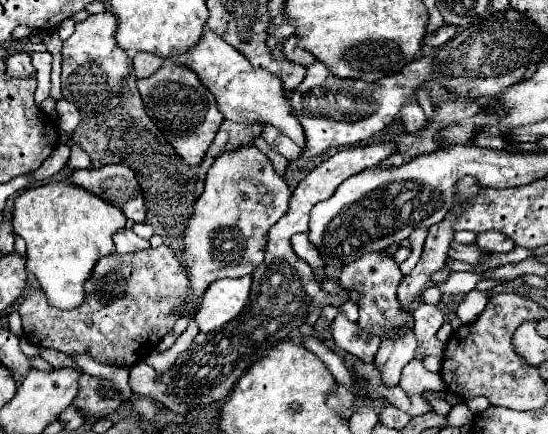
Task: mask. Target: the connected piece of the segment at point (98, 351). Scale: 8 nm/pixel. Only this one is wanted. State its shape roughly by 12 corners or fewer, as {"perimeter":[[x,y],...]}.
{"perimeter":[[166,245],[98,259],[78,309],[30,283],[26,339],[130,367],[190,291]]}

